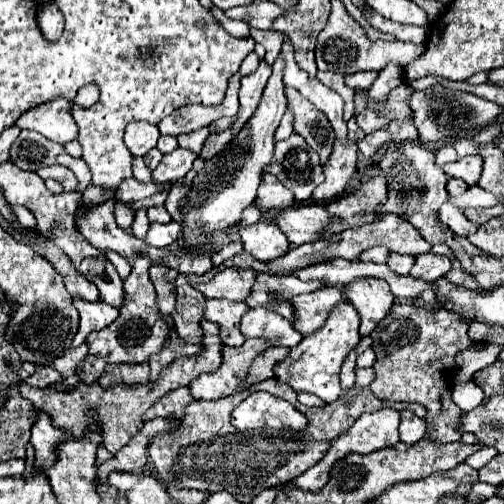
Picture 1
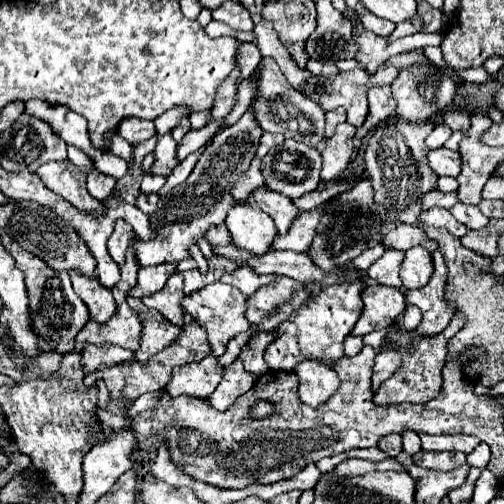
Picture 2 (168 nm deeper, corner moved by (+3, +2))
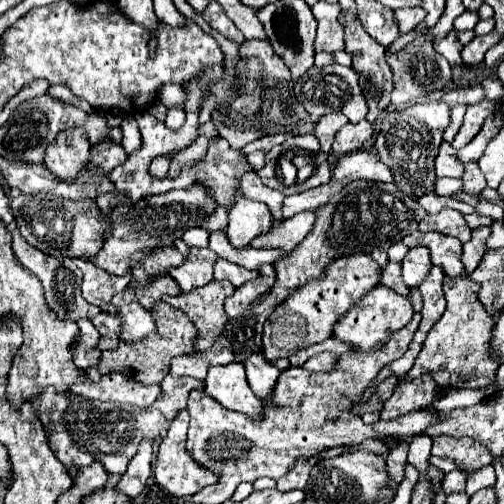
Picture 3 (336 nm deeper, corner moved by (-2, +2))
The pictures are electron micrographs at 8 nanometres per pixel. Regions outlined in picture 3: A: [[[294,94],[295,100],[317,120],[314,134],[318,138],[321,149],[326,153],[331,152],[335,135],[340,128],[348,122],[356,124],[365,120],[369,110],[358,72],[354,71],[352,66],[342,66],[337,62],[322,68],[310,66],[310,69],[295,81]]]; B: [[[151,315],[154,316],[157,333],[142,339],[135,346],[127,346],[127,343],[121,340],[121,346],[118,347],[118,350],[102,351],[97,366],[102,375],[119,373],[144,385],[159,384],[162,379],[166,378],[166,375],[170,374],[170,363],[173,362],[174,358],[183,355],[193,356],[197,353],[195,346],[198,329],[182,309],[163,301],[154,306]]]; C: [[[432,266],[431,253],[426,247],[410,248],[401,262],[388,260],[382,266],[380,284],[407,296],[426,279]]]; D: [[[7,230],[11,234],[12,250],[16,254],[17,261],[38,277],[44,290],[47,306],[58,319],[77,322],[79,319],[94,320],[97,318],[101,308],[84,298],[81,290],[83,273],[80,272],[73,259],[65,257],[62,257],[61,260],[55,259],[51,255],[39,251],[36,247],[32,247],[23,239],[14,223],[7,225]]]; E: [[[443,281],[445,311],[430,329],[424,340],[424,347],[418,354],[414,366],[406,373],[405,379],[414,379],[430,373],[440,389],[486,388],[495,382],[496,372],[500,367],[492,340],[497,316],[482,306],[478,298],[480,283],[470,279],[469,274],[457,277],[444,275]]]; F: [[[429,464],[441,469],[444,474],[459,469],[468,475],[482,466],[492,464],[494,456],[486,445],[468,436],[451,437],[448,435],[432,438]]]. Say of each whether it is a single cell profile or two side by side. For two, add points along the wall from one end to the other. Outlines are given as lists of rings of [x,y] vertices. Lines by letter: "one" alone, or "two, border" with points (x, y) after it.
A: two, border (317, 120), (324, 114), (333, 110), (339, 110), (349, 121)
B: one
C: two, border (401, 262), (401, 279), (410, 290)
D: one
E: one
F: two, border (431, 455), (451, 458), (456, 463), (457, 468)

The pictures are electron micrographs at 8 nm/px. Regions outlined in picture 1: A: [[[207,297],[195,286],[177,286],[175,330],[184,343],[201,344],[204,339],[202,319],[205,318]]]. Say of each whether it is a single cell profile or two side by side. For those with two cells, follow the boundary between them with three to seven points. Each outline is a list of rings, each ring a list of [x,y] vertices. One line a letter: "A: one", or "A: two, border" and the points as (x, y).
A: one

